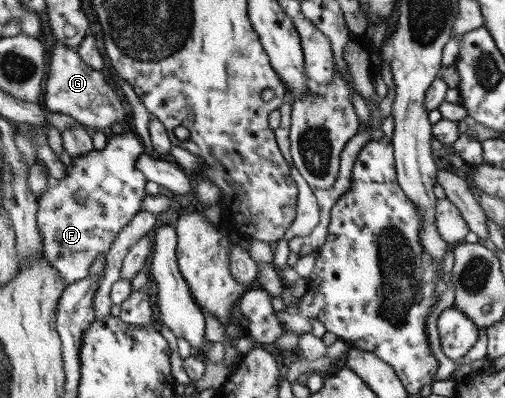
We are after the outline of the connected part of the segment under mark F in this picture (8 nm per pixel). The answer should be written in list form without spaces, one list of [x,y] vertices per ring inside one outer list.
[[[135,130],[111,134],[103,150],[93,150],[85,157],[73,157],[73,165],[68,168],[68,175],[63,180],[51,182],[47,190],[39,196],[38,228],[44,238],[44,250],[67,286],[89,276],[97,256],[107,254],[117,240],[117,235],[123,232],[123,228],[136,214],[143,211],[141,204],[147,196],[145,186],[148,180],[143,173],[138,172],[136,162],[143,152],[145,148]]]

